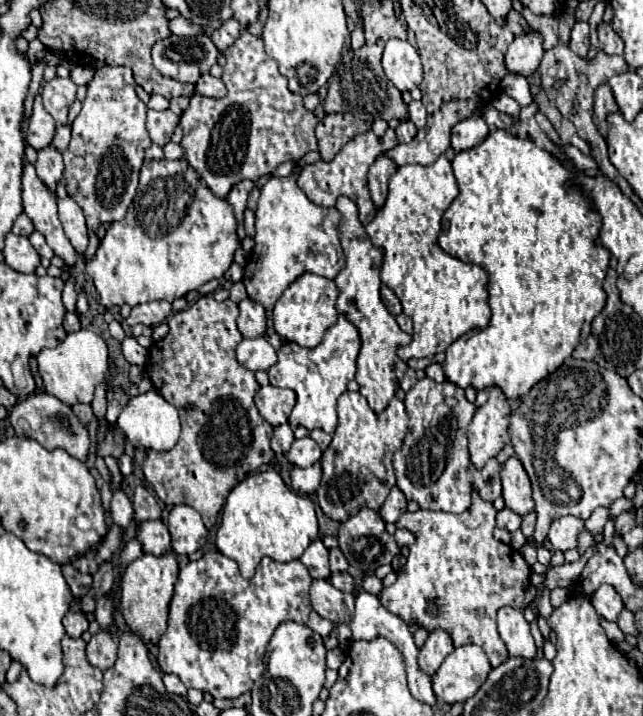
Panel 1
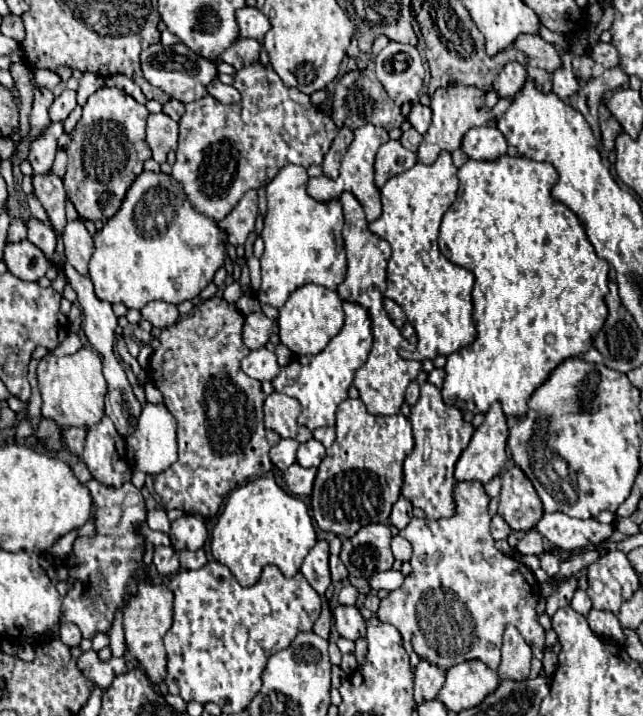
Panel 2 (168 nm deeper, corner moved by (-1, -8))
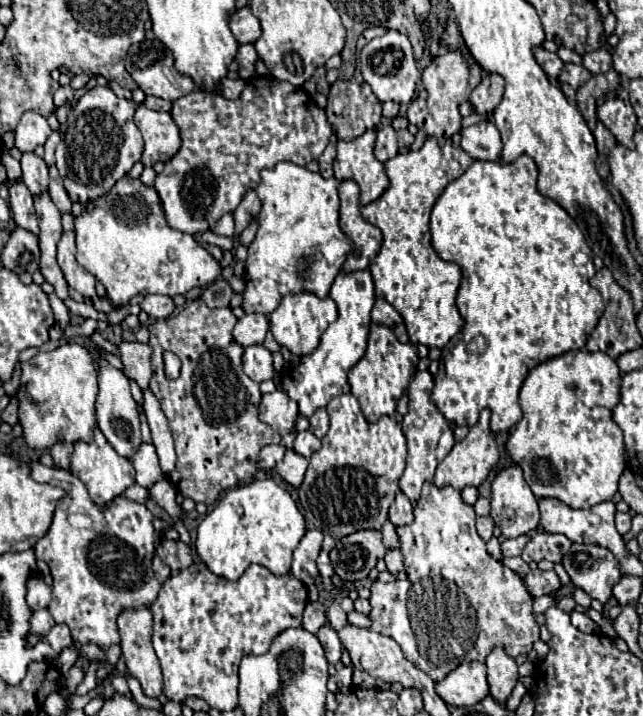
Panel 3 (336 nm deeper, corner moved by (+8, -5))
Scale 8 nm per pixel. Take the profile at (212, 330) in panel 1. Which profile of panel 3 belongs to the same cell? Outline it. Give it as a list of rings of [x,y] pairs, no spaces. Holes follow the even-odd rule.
[[[199,298],[179,310],[175,316],[149,324],[149,346],[153,348],[153,378],[149,382],[149,390],[155,394],[163,414],[167,416],[177,452],[177,466],[167,478],[177,486],[183,496],[193,498],[195,502],[205,502],[207,506],[213,506],[227,488],[251,482],[257,474],[259,450],[265,444],[279,444],[281,440],[279,434],[275,434],[265,422],[259,420],[261,392],[259,384],[243,372],[241,356],[245,348],[237,344],[231,336],[235,322],[237,318],[231,308],[207,308],[207,304]],[[167,350],[175,352],[183,362],[181,376],[177,380],[165,378],[163,352]]]

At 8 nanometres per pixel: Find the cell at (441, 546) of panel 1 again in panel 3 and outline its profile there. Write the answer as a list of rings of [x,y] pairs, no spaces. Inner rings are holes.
[[[427,482],[415,506],[415,522],[397,528],[397,532],[401,538],[407,580],[389,584],[373,582],[369,598],[369,630],[391,636],[401,646],[405,658],[429,674],[435,682],[443,680],[463,662],[485,662],[487,654],[497,646],[505,648],[505,652],[513,658],[531,652],[533,642],[539,640],[533,598],[513,570],[505,568],[499,560],[493,560],[487,554],[483,538],[475,530],[475,512],[461,500],[459,490],[451,486],[435,488],[431,482]]]

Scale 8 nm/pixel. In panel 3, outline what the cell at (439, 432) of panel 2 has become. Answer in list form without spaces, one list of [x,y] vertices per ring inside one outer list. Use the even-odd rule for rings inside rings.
[[[417,372],[413,382],[409,384],[409,412],[403,416],[403,434],[407,438],[407,466],[405,472],[399,480],[401,492],[411,500],[417,502],[421,494],[421,486],[433,478],[437,464],[447,456],[451,446],[455,444],[453,430],[445,416],[437,410],[437,406],[431,402],[431,386],[433,386],[433,376],[429,372]]]

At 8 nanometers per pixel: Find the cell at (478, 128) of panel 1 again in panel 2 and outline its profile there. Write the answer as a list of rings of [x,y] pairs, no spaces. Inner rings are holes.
[[[476,127],[470,129],[462,139],[462,151],[470,159],[494,161],[506,153],[508,145],[498,127]]]

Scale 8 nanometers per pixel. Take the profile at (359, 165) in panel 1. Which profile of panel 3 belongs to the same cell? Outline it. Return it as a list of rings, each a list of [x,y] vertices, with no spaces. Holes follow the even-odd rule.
[[[367,130],[353,142],[337,142],[335,178],[355,180],[361,188],[361,206],[377,200],[389,186],[383,162],[375,158],[375,130]]]

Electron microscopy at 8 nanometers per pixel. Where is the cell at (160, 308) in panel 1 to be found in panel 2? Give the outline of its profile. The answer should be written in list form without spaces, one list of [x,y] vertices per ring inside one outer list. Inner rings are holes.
[[[152,301],[152,303],[148,303],[140,313],[142,313],[142,319],[150,321],[152,327],[158,327],[158,329],[164,329],[164,327],[172,325],[178,319],[176,305],[164,303],[164,301]]]

